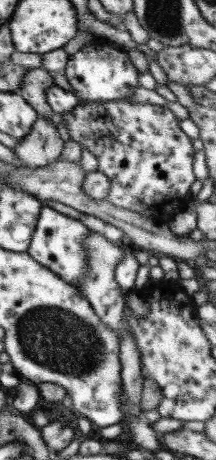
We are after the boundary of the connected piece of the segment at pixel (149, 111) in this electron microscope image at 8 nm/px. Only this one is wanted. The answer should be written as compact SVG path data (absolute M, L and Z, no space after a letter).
M127 99L96 103L79 101L73 111L63 113L56 121L65 124L71 140L81 143L83 149L88 149L97 158L97 170L103 172L111 182L109 193L105 197L107 202L163 223L192 199L191 185L196 180L193 172L195 150L191 138L179 125L180 119L166 105L131 102Z

